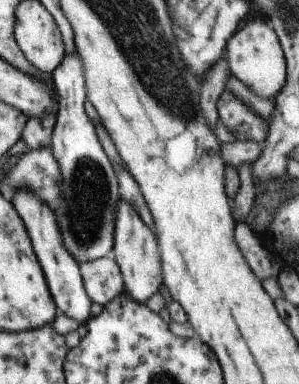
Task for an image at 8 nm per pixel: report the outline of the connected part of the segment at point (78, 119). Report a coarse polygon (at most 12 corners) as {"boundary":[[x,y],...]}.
{"boundary":[[75,50],[51,77],[50,208],[77,264],[111,254],[117,175],[84,113]]}

